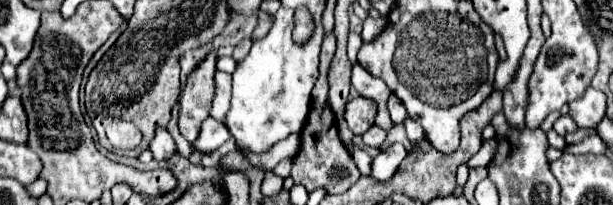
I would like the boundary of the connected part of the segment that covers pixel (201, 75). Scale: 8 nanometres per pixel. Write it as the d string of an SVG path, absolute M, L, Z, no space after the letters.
M212 51L206 61L188 77L188 85L180 99L180 133L190 145L198 139L200 125L208 119L212 97L214 97L214 71L216 71L216 51Z

